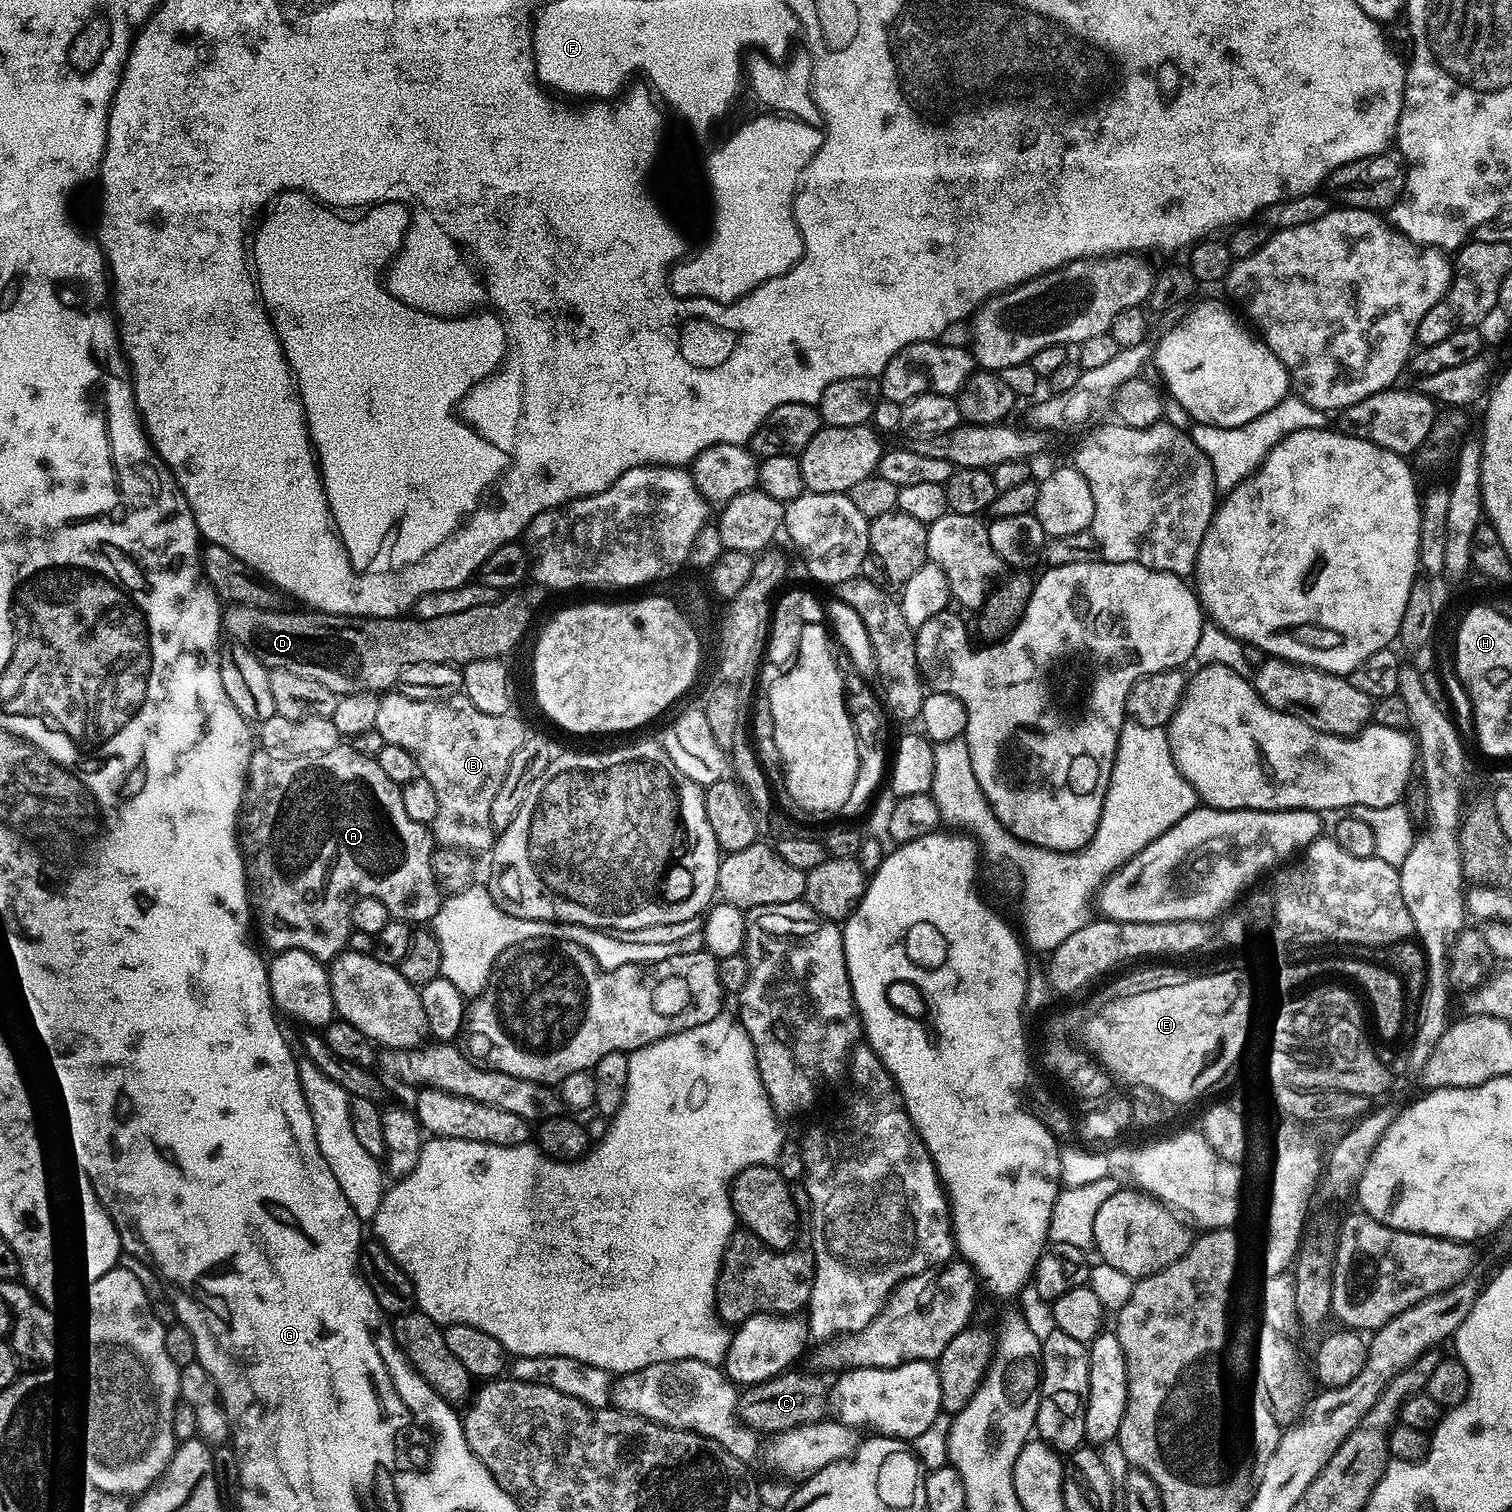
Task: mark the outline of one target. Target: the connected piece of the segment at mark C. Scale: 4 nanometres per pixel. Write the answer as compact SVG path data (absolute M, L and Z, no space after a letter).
M788 1370L760 1384L749 1384L739 1393L736 1415L745 1428L751 1428L757 1434L785 1432L790 1428L811 1424L825 1415L826 1397L830 1391L826 1380L824 1384L820 1376L806 1376L794 1371Z

